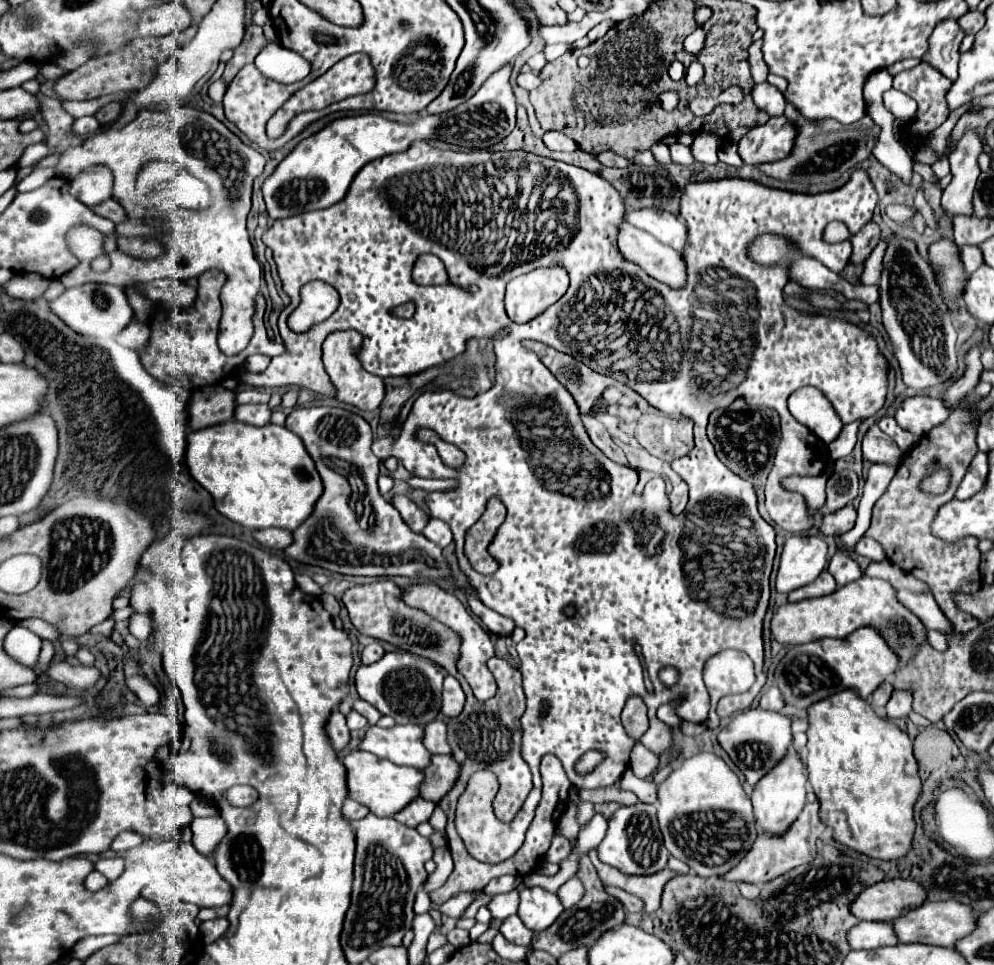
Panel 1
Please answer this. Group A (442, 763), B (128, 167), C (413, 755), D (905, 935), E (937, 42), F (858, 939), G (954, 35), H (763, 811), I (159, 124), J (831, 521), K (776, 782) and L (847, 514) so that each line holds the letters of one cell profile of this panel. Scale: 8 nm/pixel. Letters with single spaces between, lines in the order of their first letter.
A
B I
C
D
E G
F
H K
J L

